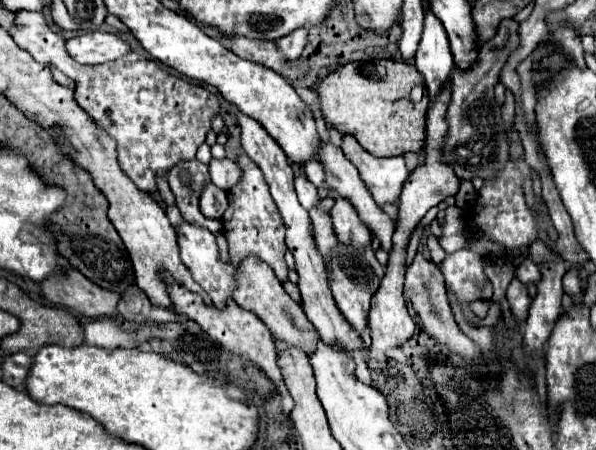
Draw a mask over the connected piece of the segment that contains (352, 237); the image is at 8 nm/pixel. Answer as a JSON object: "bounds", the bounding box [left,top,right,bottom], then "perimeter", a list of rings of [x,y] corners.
{"bounds":[331,197,371,251],"perimeter":[[[335,197],[335,205],[331,209],[331,221],[333,229],[337,233],[337,239],[345,245],[351,245],[359,251],[365,251],[371,243],[371,233],[367,227],[363,227],[361,219],[353,211],[351,203],[347,203],[343,197]]]}

